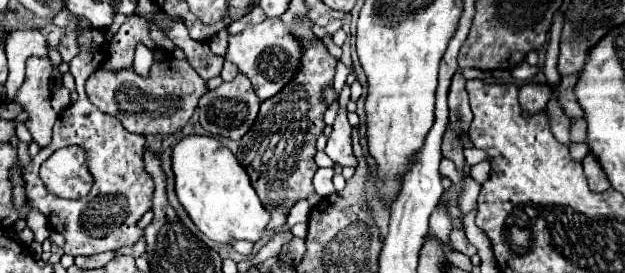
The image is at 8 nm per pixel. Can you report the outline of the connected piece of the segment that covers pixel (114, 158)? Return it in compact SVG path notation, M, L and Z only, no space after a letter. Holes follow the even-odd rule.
M84 29L78 33L78 55L70 61L70 73L76 79L78 101L72 103L66 111L62 111L53 127L52 143L32 159L32 163L22 171L26 183L28 209L40 209L48 219L50 227L60 231L66 237L64 251L68 255L94 255L112 249L120 249L126 245L134 245L142 231L136 229L136 221L152 209L152 193L154 181L144 169L144 147L146 139L134 135L122 127L122 123L106 113L100 113L86 97L84 81L90 73L94 73L106 55L110 55L110 41L104 45L100 37L92 29ZM66 145L82 145L88 149L90 165L94 171L94 191L88 193L84 201L60 199L50 195L38 177L40 165L60 147Z

